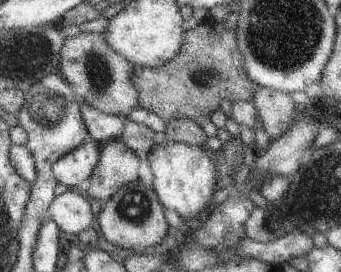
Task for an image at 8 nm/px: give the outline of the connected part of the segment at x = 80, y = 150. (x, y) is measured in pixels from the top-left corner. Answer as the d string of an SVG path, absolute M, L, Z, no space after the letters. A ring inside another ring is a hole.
M87 139L58 158L50 168L57 183L71 189L88 178L99 156L99 145Z

